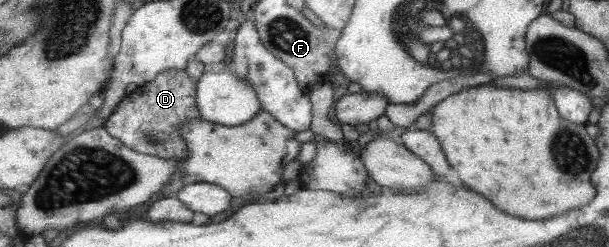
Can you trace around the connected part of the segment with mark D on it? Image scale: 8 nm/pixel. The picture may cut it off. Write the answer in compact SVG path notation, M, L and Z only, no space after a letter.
M167 69L152 81L124 93L115 111L102 123L107 132L119 138L128 149L152 154L164 159L183 161L188 148L181 136L181 125L199 118L195 106L196 80L189 78L185 70Z

